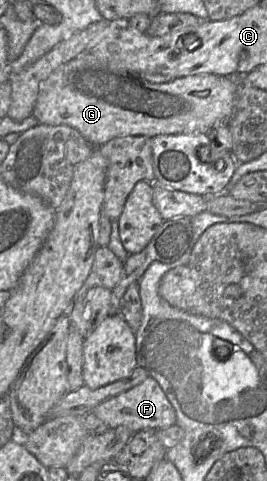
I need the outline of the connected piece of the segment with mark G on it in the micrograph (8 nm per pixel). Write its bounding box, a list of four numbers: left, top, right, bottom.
[32,53,237,147]

